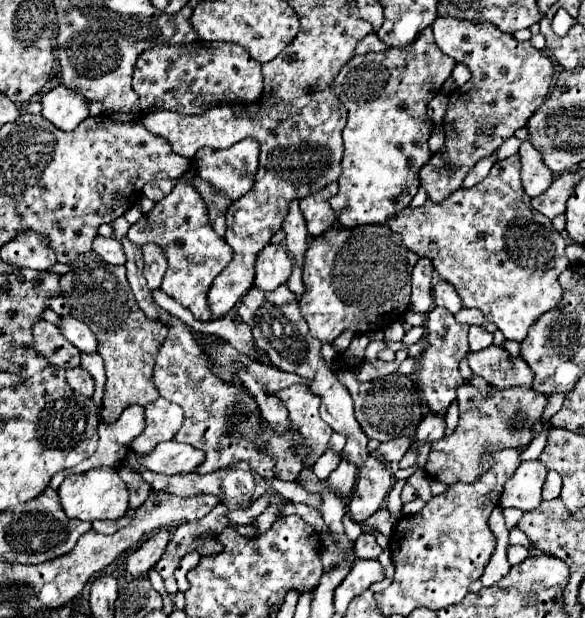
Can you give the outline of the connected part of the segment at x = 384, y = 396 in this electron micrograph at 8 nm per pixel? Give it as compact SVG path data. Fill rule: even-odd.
M338 371L338 381L350 391L354 399L354 409L356 409L356 419L366 433L368 439L376 441L390 441L396 437L408 437L412 439L420 419L422 419L422 403L420 397L416 397L416 387L410 377L406 375L386 375L376 381L360 383L352 371Z

